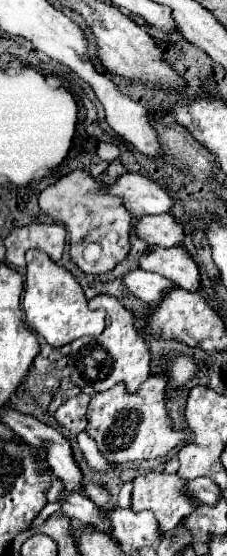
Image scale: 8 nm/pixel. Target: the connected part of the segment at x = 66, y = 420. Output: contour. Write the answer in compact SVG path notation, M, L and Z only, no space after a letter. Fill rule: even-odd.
M79 394L75 398L69 398L67 402L63 402L57 412L55 412L55 420L67 430L67 432L73 432L73 434L79 434L81 430L85 430L85 424L87 424L87 418L85 418L85 412L87 412L87 404L89 404L89 396L87 394Z

